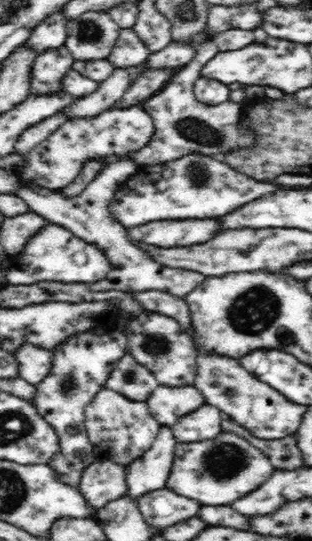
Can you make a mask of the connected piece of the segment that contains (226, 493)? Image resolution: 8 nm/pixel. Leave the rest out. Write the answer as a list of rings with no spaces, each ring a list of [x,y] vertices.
[[[222,430],[209,440],[176,444],[173,472],[167,480],[167,488],[205,506],[227,506],[237,498],[243,498],[261,486],[261,482],[275,470],[259,448],[229,431]]]

